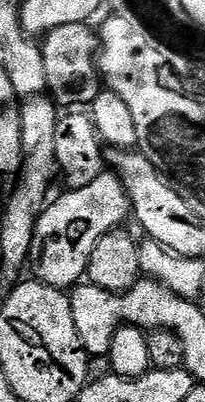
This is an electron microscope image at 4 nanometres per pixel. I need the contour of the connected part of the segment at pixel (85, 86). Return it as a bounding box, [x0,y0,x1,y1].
[42,23,100,109]

